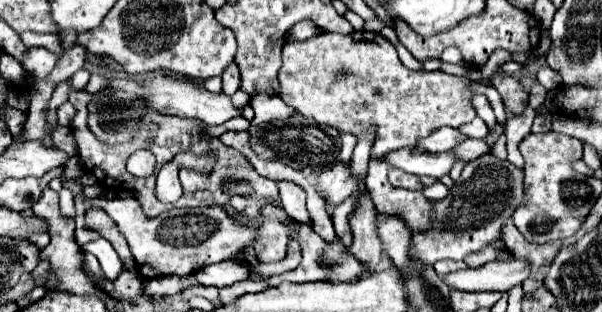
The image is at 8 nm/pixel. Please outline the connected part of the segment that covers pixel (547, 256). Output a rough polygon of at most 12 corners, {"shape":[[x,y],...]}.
{"shape":[[512,220],[504,224],[504,242],[516,258],[532,264],[524,294],[544,286],[548,264],[560,242],[532,244]]}

